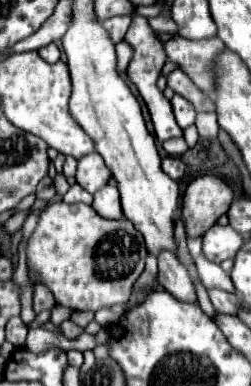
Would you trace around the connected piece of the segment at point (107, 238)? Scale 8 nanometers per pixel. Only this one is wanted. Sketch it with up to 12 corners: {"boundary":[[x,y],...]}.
{"boundary":[[53,202],[29,268],[61,306],[127,304],[143,236],[87,204]]}

